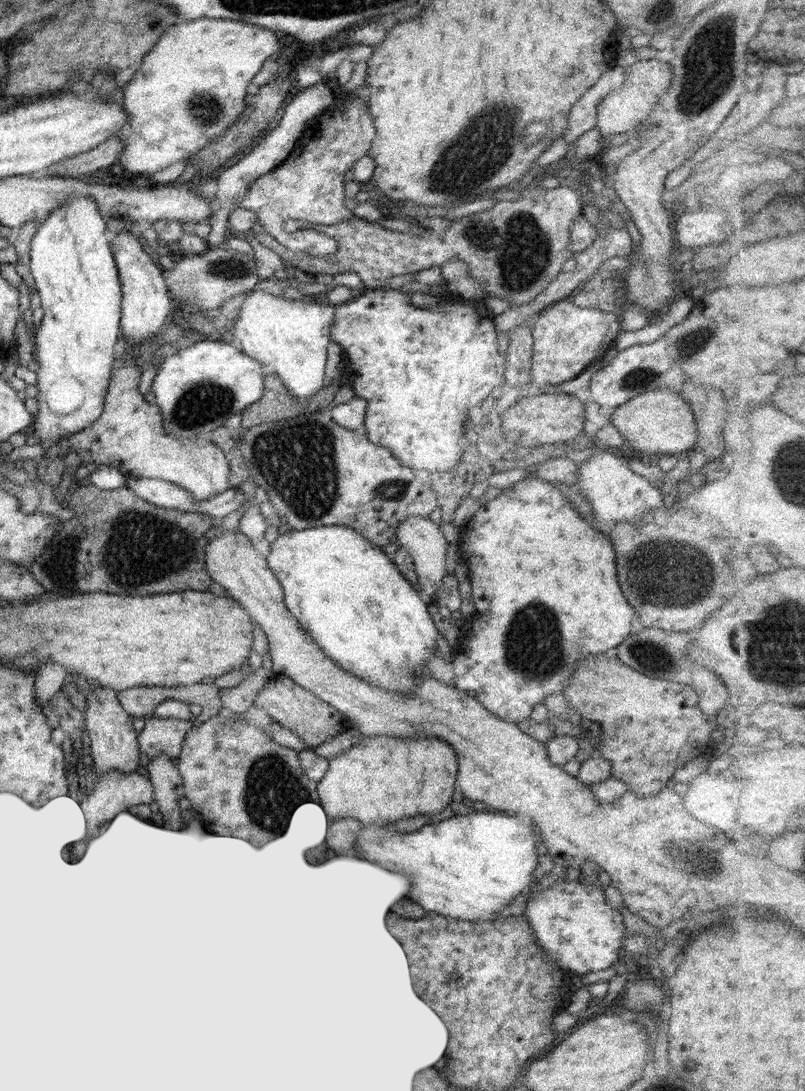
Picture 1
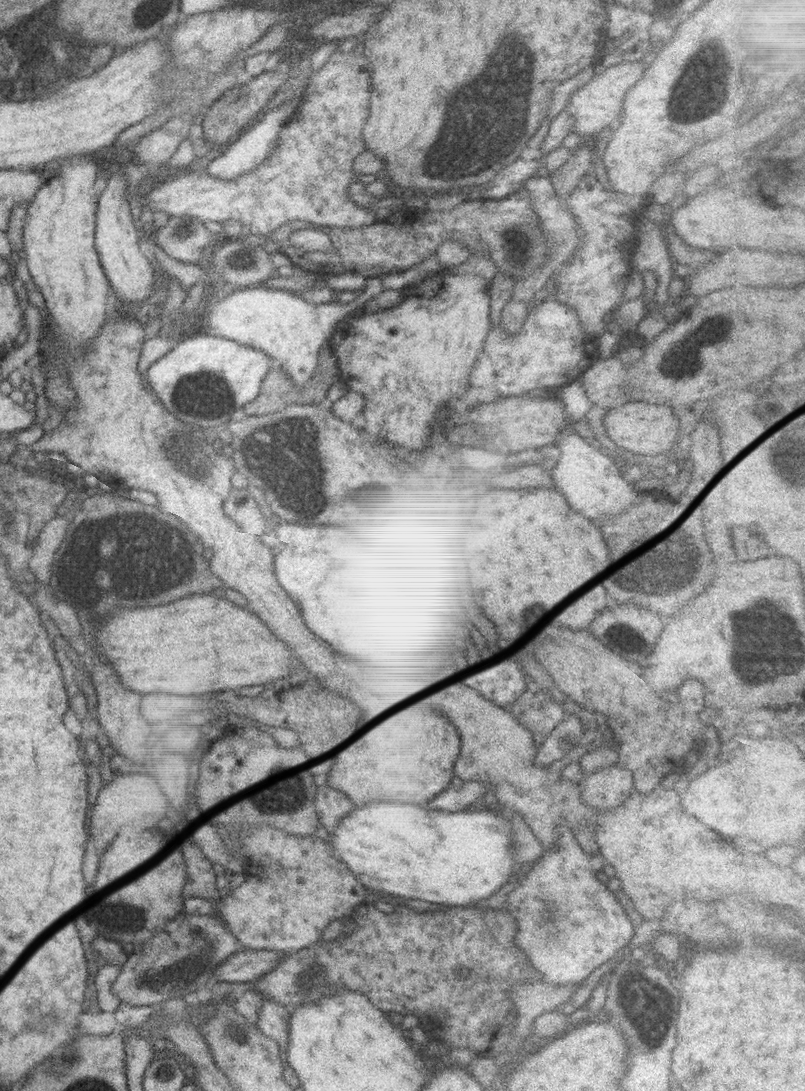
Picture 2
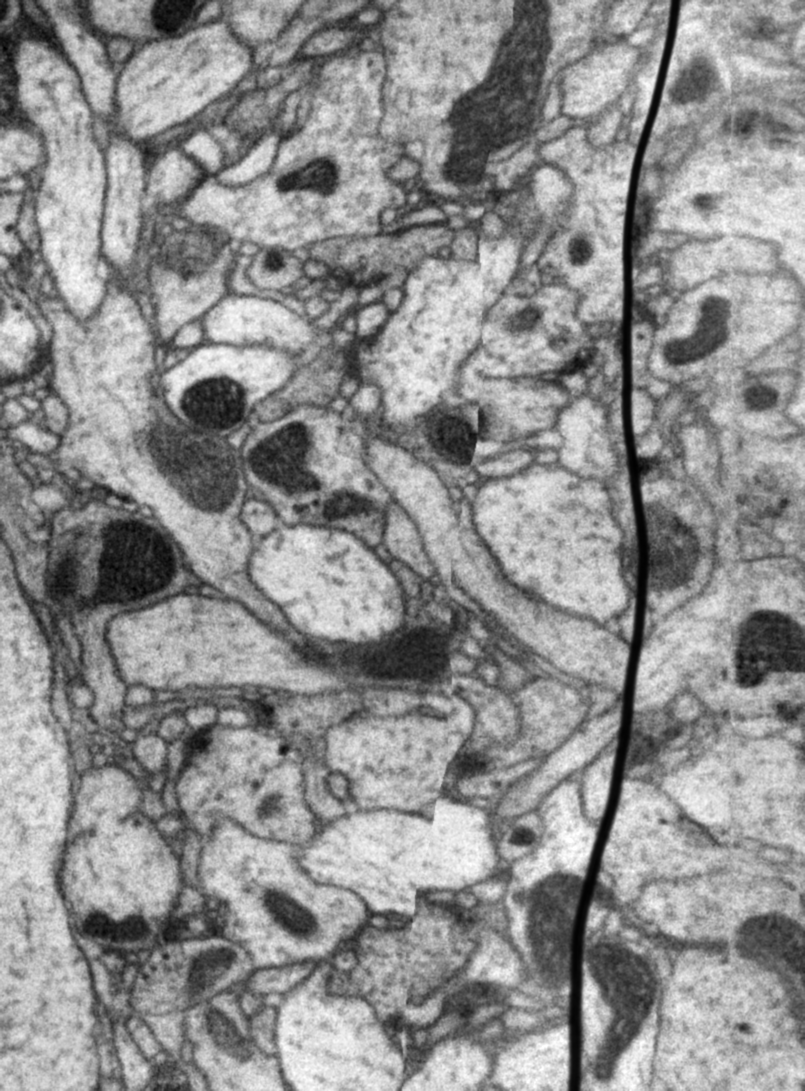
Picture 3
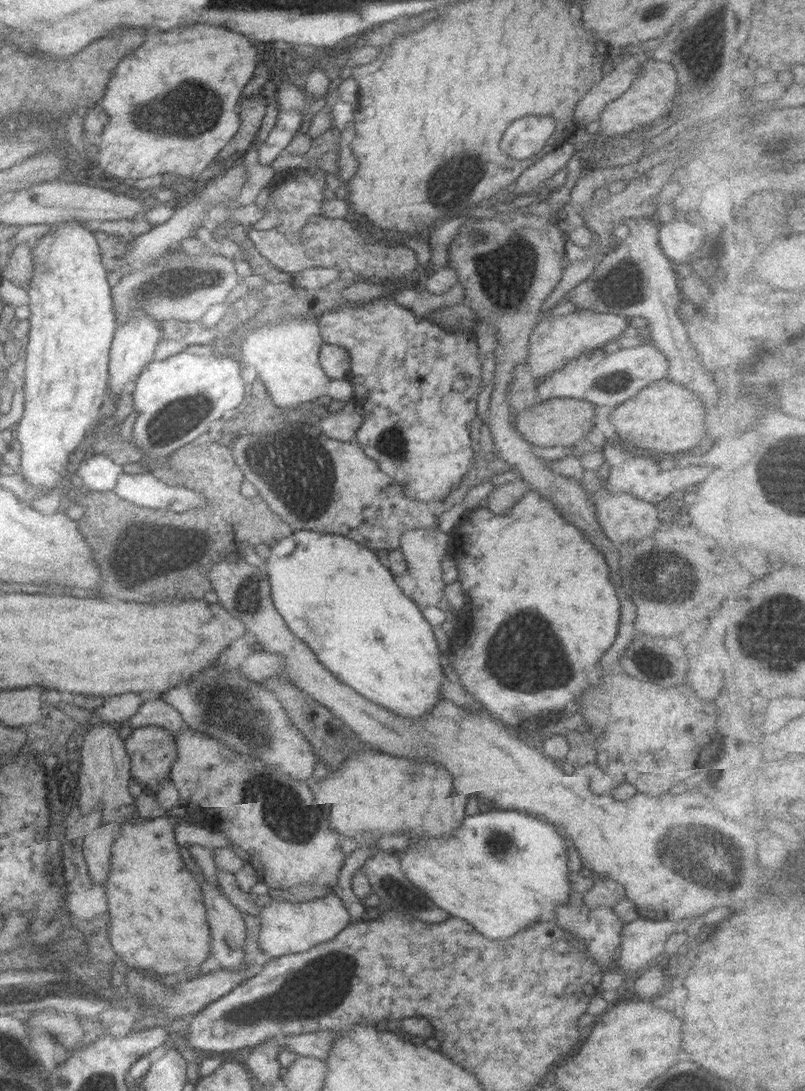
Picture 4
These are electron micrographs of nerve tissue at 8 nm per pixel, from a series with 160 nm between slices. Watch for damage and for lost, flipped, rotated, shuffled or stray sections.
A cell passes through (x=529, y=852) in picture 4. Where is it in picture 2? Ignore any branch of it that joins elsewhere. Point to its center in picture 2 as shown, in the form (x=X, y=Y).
(x=450, y=859)

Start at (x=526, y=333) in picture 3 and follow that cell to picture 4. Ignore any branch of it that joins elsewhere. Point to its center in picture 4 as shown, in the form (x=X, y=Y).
(x=554, y=340)

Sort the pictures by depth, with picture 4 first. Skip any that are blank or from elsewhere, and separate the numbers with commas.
4, 1, 2, 3

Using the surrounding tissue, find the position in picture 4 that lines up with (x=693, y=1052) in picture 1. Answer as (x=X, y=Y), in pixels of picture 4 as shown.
(x=703, y=1051)

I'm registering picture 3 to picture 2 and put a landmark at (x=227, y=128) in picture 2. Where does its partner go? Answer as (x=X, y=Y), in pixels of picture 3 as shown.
(x=240, y=144)

